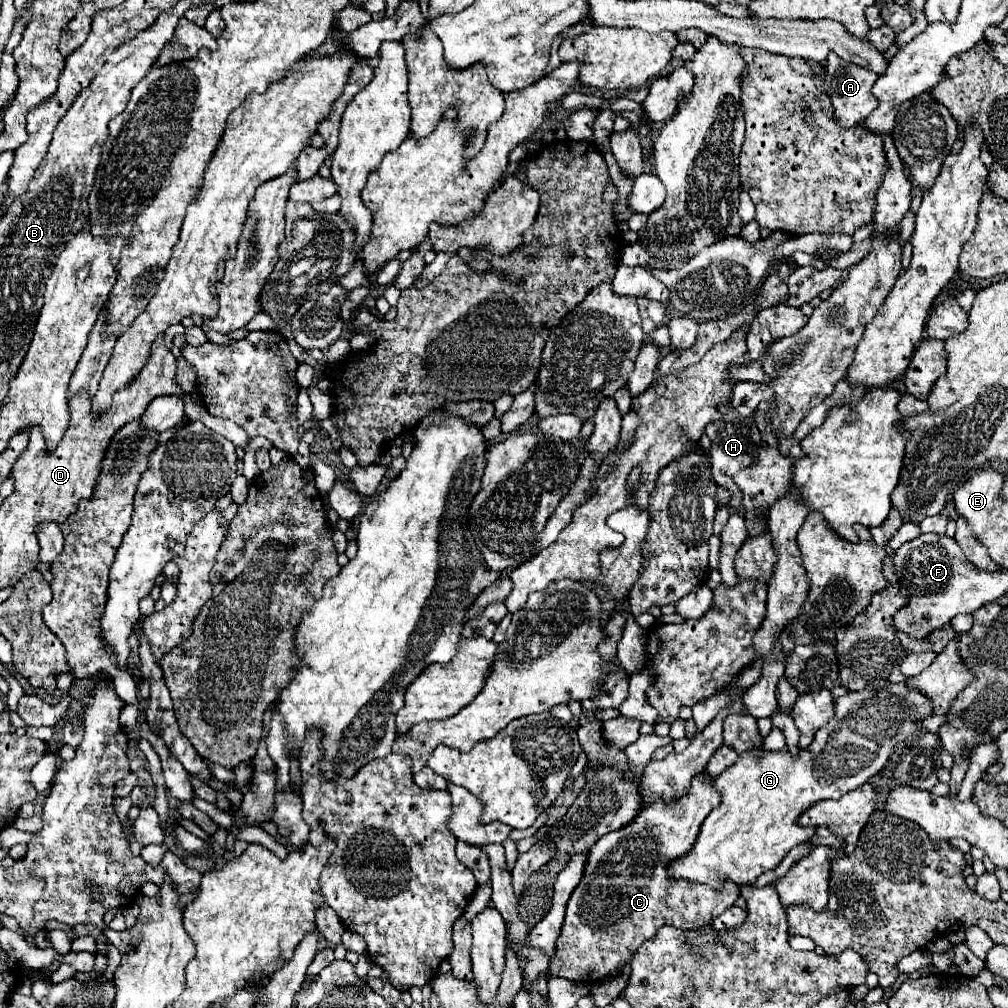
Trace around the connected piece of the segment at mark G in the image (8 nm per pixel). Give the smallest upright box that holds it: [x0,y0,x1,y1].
[667,685,933,891]

